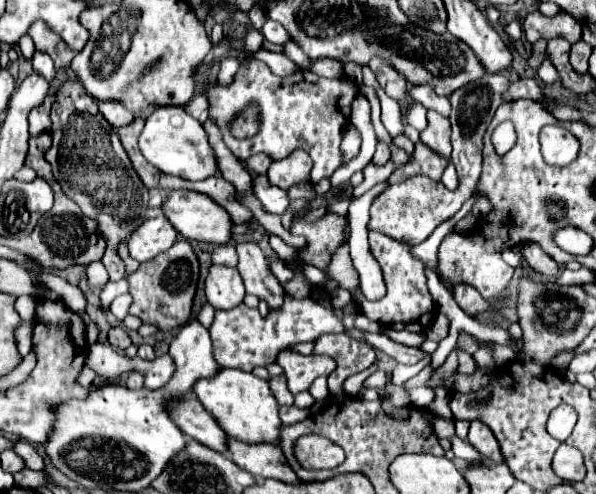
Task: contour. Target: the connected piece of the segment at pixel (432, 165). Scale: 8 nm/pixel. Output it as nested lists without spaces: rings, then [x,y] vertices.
[[[419,141],[419,143],[415,143],[415,151],[413,151],[413,161],[411,161],[411,165],[405,165],[405,167],[397,169],[397,171],[389,177],[388,183],[390,185],[401,183],[401,181],[405,181],[407,177],[417,175],[417,173],[427,175],[427,177],[439,181],[443,169],[447,167],[447,163],[449,163],[447,159],[441,159],[441,155],[437,155],[435,151],[431,151],[429,147],[425,147],[425,145]]]

